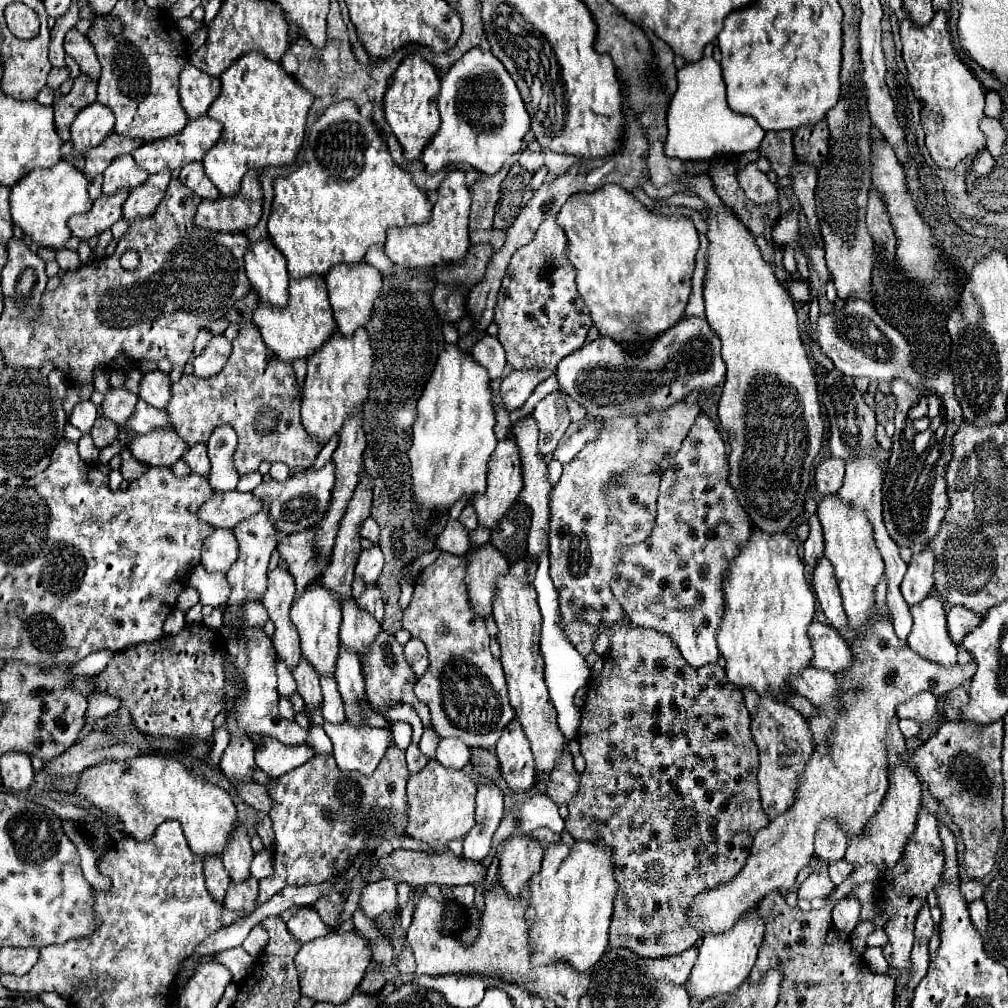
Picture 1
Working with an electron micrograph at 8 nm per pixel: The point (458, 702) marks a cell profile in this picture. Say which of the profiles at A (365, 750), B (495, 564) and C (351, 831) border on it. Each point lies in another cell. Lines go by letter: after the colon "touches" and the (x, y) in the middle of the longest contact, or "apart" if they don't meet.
A: apart
B: touches (467, 591)
C: apart

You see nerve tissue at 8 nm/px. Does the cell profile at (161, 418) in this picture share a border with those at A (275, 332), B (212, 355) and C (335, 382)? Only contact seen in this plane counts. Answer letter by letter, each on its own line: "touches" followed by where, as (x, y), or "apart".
A: apart
B: apart
C: apart

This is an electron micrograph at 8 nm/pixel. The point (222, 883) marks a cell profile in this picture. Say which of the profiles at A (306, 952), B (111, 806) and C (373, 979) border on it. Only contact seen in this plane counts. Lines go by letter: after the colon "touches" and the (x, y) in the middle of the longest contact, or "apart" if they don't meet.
A: apart
B: touches (211, 855)
C: apart

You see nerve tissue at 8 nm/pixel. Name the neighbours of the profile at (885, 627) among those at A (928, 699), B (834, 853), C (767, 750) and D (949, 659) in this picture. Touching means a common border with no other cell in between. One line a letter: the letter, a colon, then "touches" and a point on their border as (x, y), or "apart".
A: touches (914, 697)
B: touches (820, 827)
C: touches (802, 773)
D: touches (927, 658)

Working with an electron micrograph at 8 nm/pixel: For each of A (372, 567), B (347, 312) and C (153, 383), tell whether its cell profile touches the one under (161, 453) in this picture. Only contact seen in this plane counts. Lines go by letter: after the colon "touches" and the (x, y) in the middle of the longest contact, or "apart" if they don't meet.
A: apart
B: apart
C: apart

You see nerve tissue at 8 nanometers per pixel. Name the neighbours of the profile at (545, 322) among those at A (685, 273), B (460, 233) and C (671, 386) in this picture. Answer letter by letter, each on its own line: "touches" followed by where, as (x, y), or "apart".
A: touches (574, 270)
B: apart
C: touches (566, 356)

